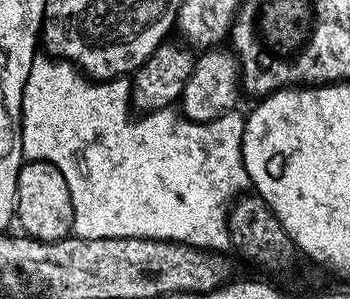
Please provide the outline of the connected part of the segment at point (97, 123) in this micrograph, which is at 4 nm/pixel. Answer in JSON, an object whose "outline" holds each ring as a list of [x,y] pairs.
{"outline":[[[38,55],[34,57],[31,63],[31,71],[27,75],[27,83],[23,91],[23,107],[21,108],[21,156],[26,162],[31,161],[46,161],[55,167],[59,167],[59,171],[63,171],[63,179],[67,179],[67,187],[71,191],[71,207],[73,208],[73,232],[72,236],[82,237],[83,239],[107,239],[108,237],[146,237],[147,239],[155,239],[156,241],[180,241],[187,245],[193,245],[196,249],[207,249],[210,251],[225,251],[230,248],[231,242],[229,239],[229,207],[242,196],[250,188],[251,182],[247,175],[247,167],[243,159],[243,135],[245,134],[245,118],[246,114],[241,111],[224,113],[219,119],[214,121],[189,121],[183,115],[179,115],[176,108],[170,107],[160,109],[154,113],[146,113],[144,115],[134,116],[134,121],[129,121],[129,113],[131,114],[131,102],[129,100],[130,82],[125,77],[114,77],[107,81],[98,81],[90,79],[73,64],[72,61],[62,61],[54,59],[49,55]]]}

